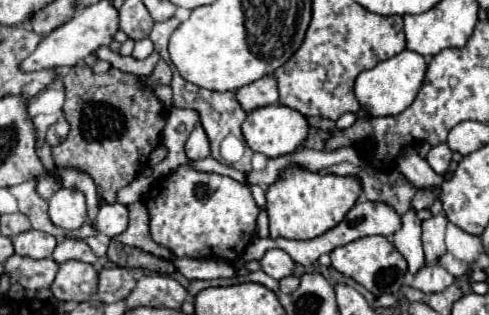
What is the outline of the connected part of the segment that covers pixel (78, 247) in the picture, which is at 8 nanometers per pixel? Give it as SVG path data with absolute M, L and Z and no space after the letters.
M65 238L57 244L55 252L53 252L53 260L57 264L63 264L67 260L81 260L81 262L89 262L95 264L97 256L93 254L93 250L89 248L89 244L85 244L83 240L73 240L73 238Z

